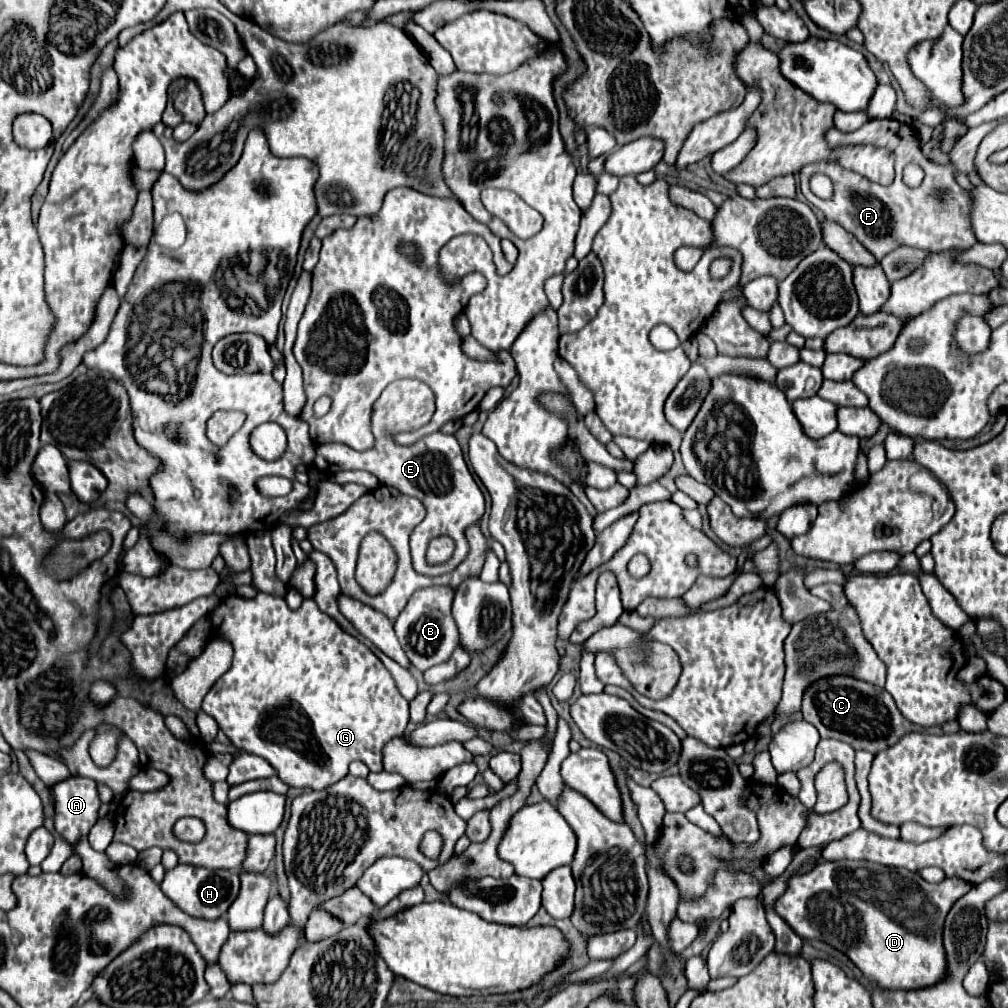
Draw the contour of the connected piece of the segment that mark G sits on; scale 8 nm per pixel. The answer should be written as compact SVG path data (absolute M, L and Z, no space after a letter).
M259 592L251 600L245 600L245 598L239 598L239 596L233 594L231 598L225 598L211 612L211 624L213 624L213 636L227 638L233 644L233 666L231 666L229 672L225 672L213 684L213 688L209 690L207 698L203 700L203 710L217 720L219 728L229 736L229 740L235 746L239 746L245 752L253 752L253 754L265 758L275 768L275 772L279 774L279 778L283 778L283 782L289 784L289 786L293 786L293 788L323 790L327 786L339 782L343 776L347 776L347 768L355 760L365 762L371 772L381 772L383 770L381 748L393 736L401 736L405 732L405 726L409 722L409 702L399 694L399 690L397 690L391 674L387 674L387 668L381 664L381 660L365 644L361 644L357 638L353 638L351 634L347 634L345 630L341 630L335 620L331 620L327 614L323 614L317 608L315 600L305 600L299 610L291 610L283 598L277 598L277 596L271 596L271 594L261 594Z

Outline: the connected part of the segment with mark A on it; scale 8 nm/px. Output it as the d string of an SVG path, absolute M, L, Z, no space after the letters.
M67 778L53 786L55 796L55 830L71 842L79 836L89 834L97 822L97 784L91 778Z

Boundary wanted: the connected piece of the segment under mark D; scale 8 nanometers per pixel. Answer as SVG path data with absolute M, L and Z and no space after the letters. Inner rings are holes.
M863 860L819 862L811 872L787 880L785 892L775 900L773 910L793 928L803 940L823 940L843 952L869 980L881 990L919 990L947 978L947 956L943 950L943 920L953 902L971 890L971 884L961 878L945 878L939 884L925 882L917 872L889 868ZM875 900L899 900L899 918L889 916L885 904Z

